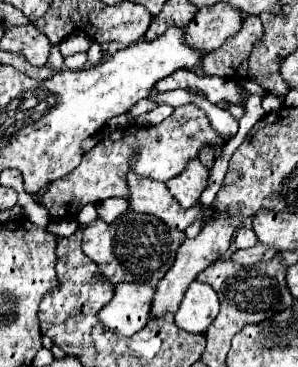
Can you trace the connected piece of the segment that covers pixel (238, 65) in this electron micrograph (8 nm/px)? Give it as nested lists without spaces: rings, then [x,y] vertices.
[[[245,16],[241,30],[227,38],[217,50],[205,54],[203,72],[207,76],[221,76],[229,80],[247,78],[247,62],[253,46],[263,36],[263,24],[259,16]]]

